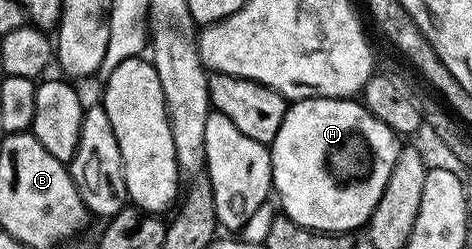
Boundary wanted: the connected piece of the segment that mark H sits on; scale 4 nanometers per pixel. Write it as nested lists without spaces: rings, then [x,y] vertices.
[[[358,98],[346,99],[296,99],[290,104],[285,113],[285,121],[281,121],[281,129],[277,129],[277,137],[269,144],[271,152],[271,181],[278,206],[282,214],[286,215],[297,225],[308,227],[311,231],[349,231],[354,232],[355,227],[362,228],[370,219],[373,209],[377,209],[377,201],[381,201],[381,193],[385,193],[385,185],[389,185],[389,173],[393,173],[393,165],[397,165],[397,157],[401,150],[400,136],[396,135],[385,121],[377,121],[373,113],[364,107]]]

